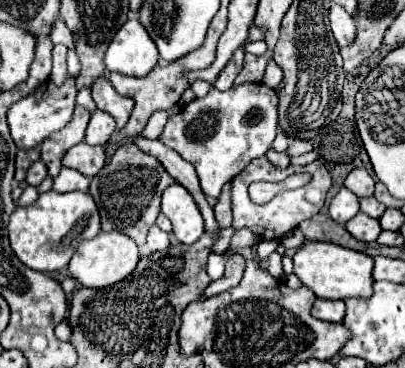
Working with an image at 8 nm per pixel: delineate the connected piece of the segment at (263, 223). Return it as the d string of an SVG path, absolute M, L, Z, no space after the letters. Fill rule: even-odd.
M259 157L259 159L253 159L247 169L243 169L233 181L231 181L231 209L233 209L233 229L239 231L239 229L249 229L253 231L255 235L255 243L259 241L271 241L271 239L283 239L283 235L295 227L299 227L301 221L317 215L325 203L325 197L327 197L327 191L331 189L331 175L325 167L325 163L321 159L315 159L313 163L309 165L289 165L287 169L279 169L275 167L273 163L269 163L269 159L265 157ZM293 173L311 173L313 179L311 183L299 187L299 189L293 189L293 191L281 191L277 193L269 203L265 205L257 205L249 199L249 193L247 193L247 187L249 183L253 181L271 181L271 183L279 183L283 181L285 177L293 175Z

